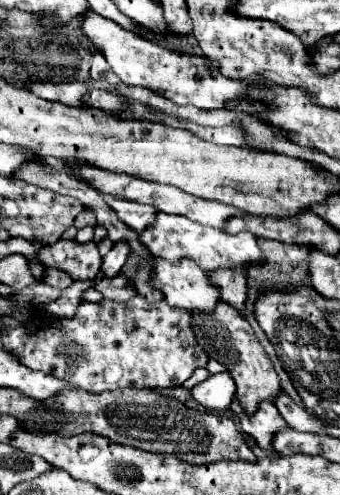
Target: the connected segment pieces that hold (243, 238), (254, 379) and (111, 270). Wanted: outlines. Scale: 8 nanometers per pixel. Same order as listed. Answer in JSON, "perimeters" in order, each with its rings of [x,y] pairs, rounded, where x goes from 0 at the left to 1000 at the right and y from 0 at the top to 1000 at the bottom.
{"perimeters":[[[[462,426],[456,451],[432,459],[409,475],[415,491],[450,511],[474,515],[479,523],[497,527],[526,527],[538,519],[568,523],[597,547],[626,547],[626,543],[697,543],[721,539],[732,531],[762,531],[774,527],[774,511],[756,499],[756,479],[744,471],[703,471],[703,475],[674,475],[656,467],[638,467],[632,459],[603,459],[585,451],[568,451],[562,442],[544,442],[532,434],[491,434]]],[[[662,608],[638,612],[632,628],[615,628],[615,636],[579,636],[579,628],[568,628],[562,644],[568,644],[568,669],[574,669],[579,693],[591,693],[591,701],[615,721],[668,737],[697,778],[697,806],[715,818],[715,826],[726,834],[744,834],[756,830],[756,818],[768,810],[779,806],[803,810],[803,802],[826,790],[821,762],[803,745],[791,717],[756,689],[738,657],[726,653],[726,644],[691,620],[674,620],[674,612]]],[[[338,491],[332,503],[309,515],[297,547],[303,547],[315,560],[338,560],[338,556],[356,547],[356,539],[368,535],[374,515],[379,515],[379,491]]]]}

